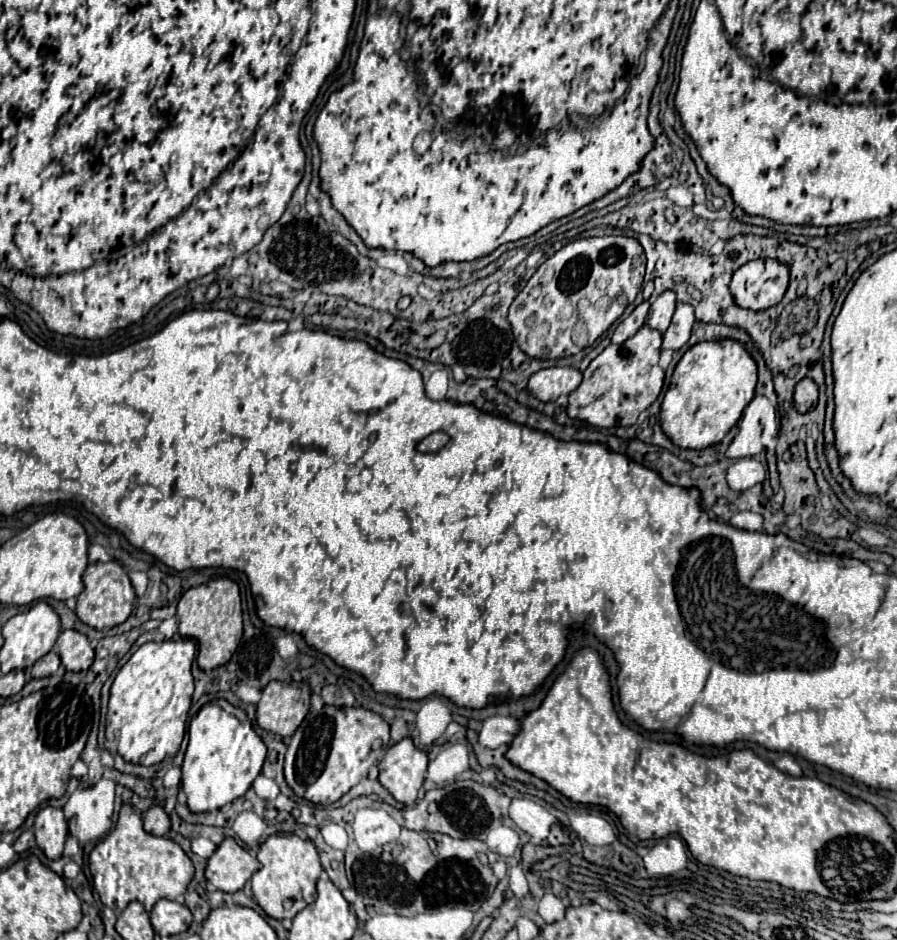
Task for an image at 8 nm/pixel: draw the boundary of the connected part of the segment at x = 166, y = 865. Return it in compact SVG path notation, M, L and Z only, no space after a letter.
M124 803L116 827L90 853L90 873L100 901L112 911L122 911L130 901L138 899L146 911L158 899L176 899L194 877L194 865L178 843L170 837L156 837L144 831L142 815L130 803Z

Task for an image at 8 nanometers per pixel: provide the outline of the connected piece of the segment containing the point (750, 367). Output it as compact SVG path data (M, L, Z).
M736 339L702 341L690 347L678 361L660 409L662 431L680 449L706 449L720 443L738 423L744 405L752 401L758 383L758 367L746 347Z

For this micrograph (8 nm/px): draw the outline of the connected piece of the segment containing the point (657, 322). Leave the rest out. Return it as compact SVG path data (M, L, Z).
M664 291L662 295L658 295L658 299L650 305L650 313L646 319L646 325L652 329L658 329L660 333L664 333L670 325L672 313L676 309L676 293L674 291Z

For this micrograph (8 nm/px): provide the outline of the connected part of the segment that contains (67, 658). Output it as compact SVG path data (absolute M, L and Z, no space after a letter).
M66 629L60 633L56 649L62 659L62 665L68 671L86 671L94 661L94 649L90 647L88 637L74 629Z

